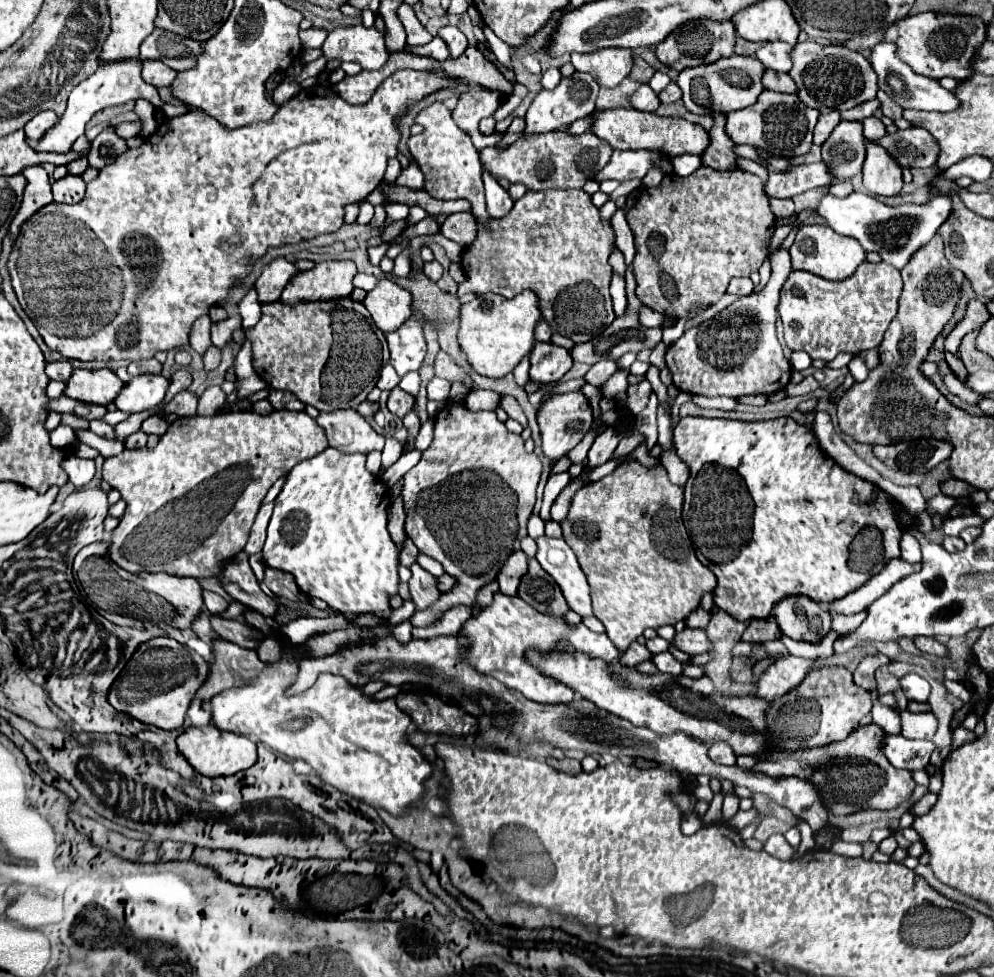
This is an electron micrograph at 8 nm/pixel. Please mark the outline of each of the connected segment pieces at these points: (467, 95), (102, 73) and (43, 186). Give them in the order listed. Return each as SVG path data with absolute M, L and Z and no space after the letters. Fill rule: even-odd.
M467 84L467 90L459 96L457 106L451 112L451 116L455 118L455 124L471 136L473 146L477 150L485 146L495 146L503 138L501 134L492 134L495 131L495 119L485 118L497 110L499 102L501 102L501 94L497 90L483 90L477 84ZM490 134L491 136L483 136Z
M139 58L135 60L115 60L115 62L103 62L95 74L91 74L87 80L83 80L81 84L77 84L67 100L67 110L63 114L63 118L33 146L39 152L69 152L71 144L85 132L85 124L91 120L91 116L99 110L103 110L105 106L117 106L117 104L125 104L129 100L139 100L145 98L149 100L153 106L160 108L169 118L178 117L185 114L188 109L186 105L176 106L171 103L164 103L157 88L143 82L141 78L141 68L143 62Z
M29 166L27 170L23 170L25 178L27 178L27 186L25 186L25 194L23 194L23 202L21 202L21 208L19 212L15 214L9 230L13 236L17 236L21 224L33 216L39 208L47 206L49 202L53 202L53 196L51 196L51 182L49 182L49 176L47 172L43 170L43 166Z

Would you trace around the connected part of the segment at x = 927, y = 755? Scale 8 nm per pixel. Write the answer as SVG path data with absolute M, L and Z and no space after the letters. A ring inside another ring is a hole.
M885 736L885 756L895 768L925 770L931 764L935 744L929 740L907 740L903 736Z

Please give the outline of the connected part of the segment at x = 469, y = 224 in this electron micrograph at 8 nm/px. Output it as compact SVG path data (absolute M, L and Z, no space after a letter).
M459 212L459 214L447 216L445 222L441 224L441 234L461 246L469 246L477 234L475 216L469 212Z

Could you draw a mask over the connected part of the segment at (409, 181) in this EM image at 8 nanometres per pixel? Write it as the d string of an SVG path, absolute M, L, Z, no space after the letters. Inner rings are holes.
M409 160L409 166L401 170L401 174L397 176L395 182L391 182L393 186L405 186L411 190L423 190L423 172L419 170L419 166L415 166L415 160Z

